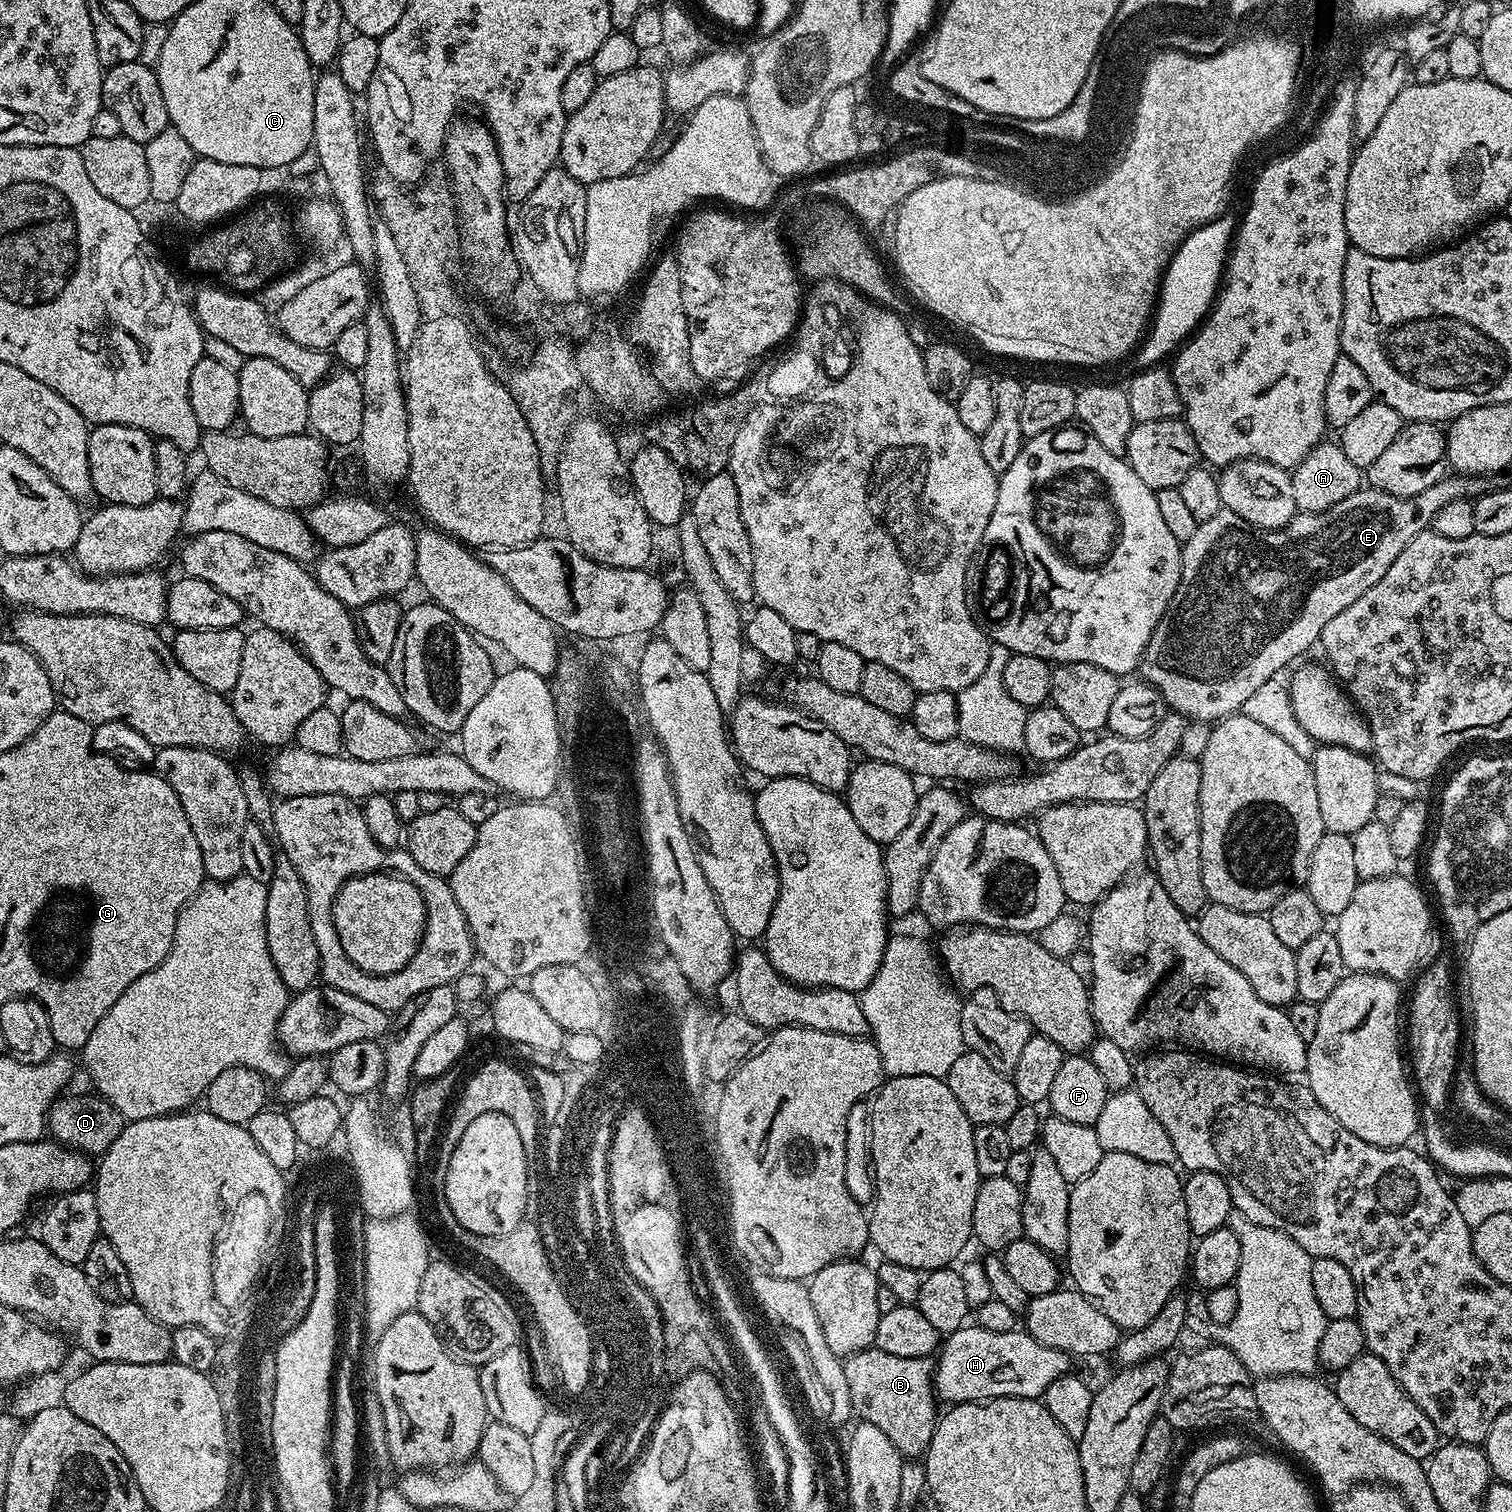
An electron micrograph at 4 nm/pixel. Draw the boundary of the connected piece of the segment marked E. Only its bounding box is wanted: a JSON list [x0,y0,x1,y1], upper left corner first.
[1138,474,1490,722]

